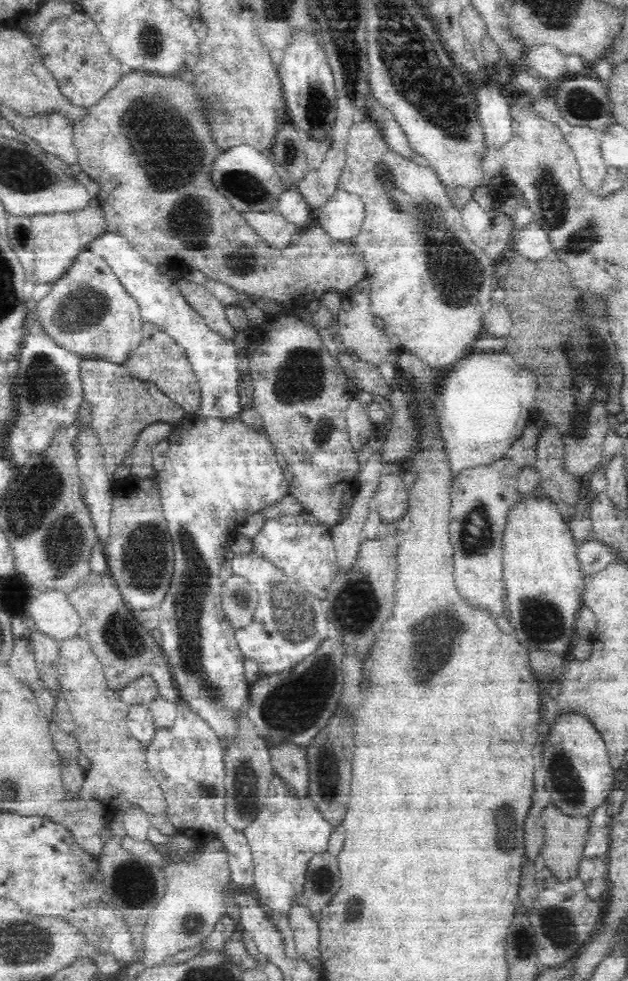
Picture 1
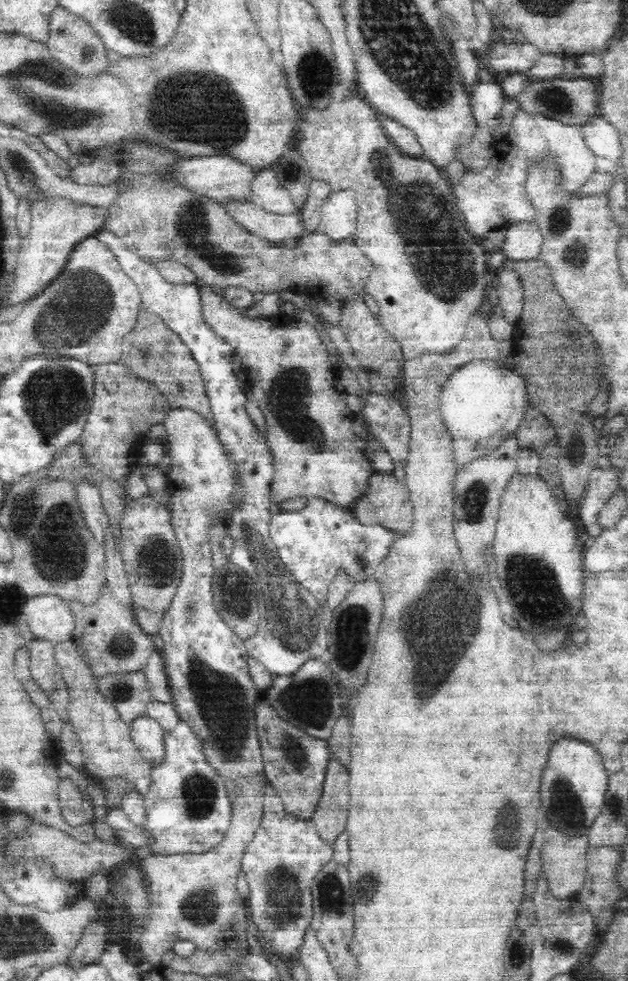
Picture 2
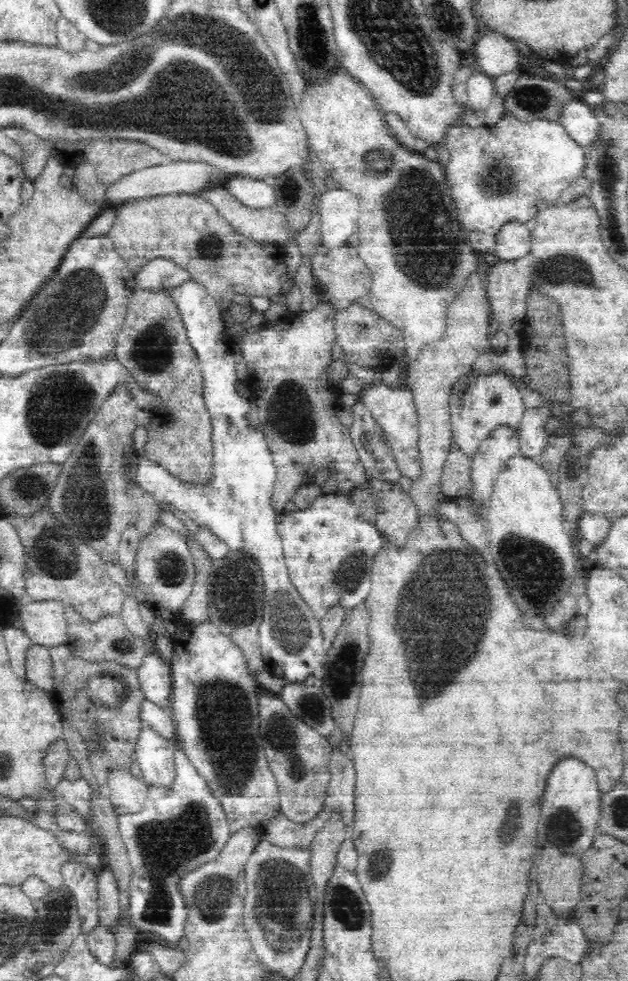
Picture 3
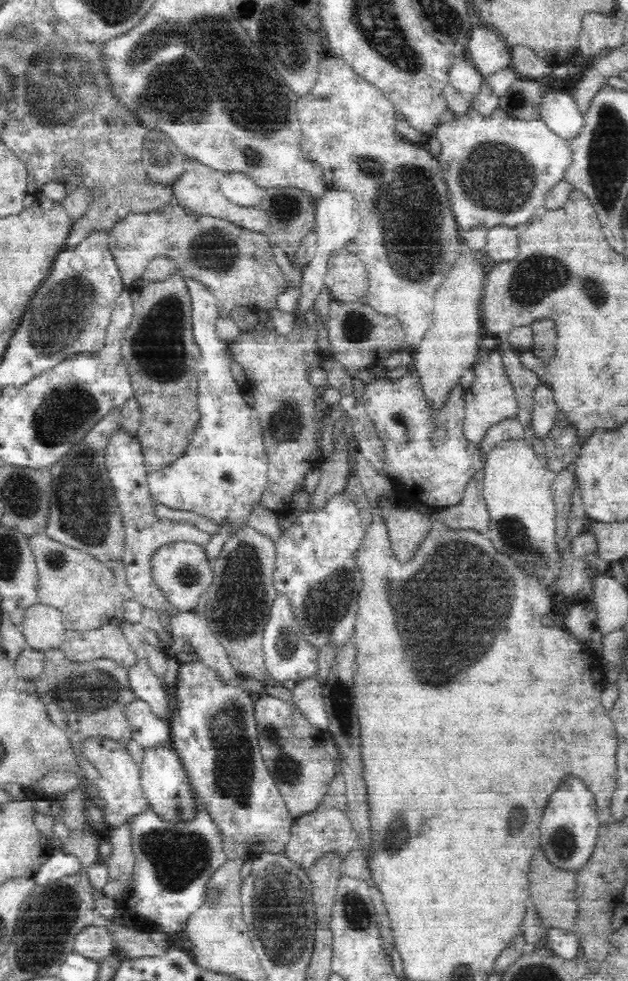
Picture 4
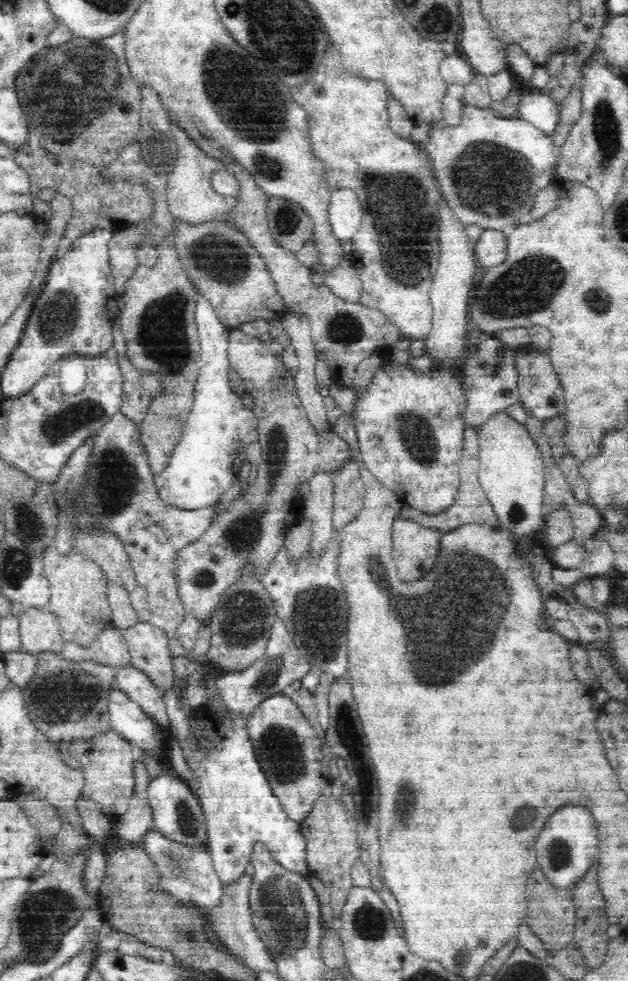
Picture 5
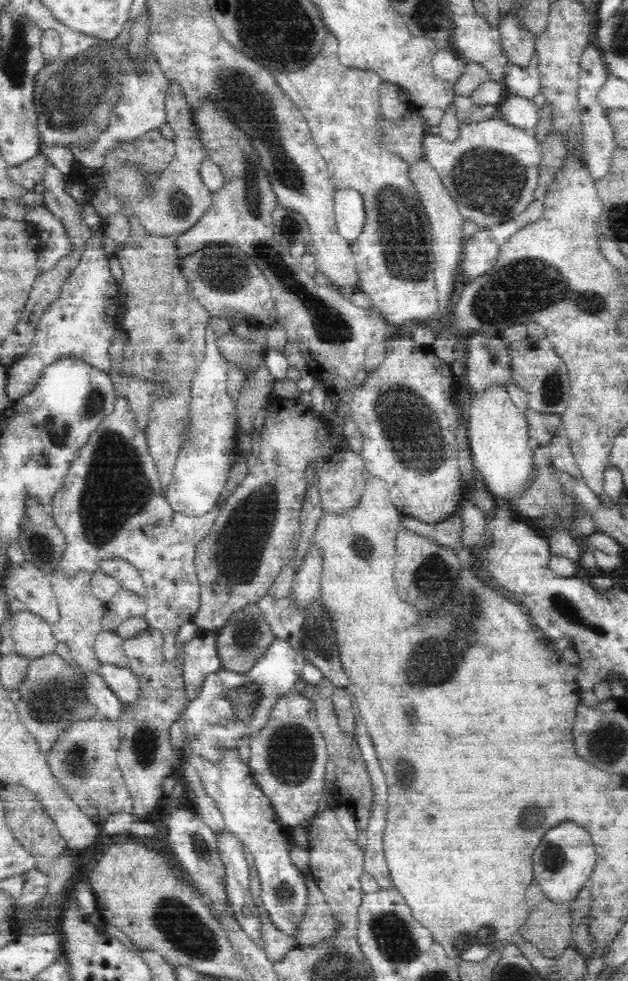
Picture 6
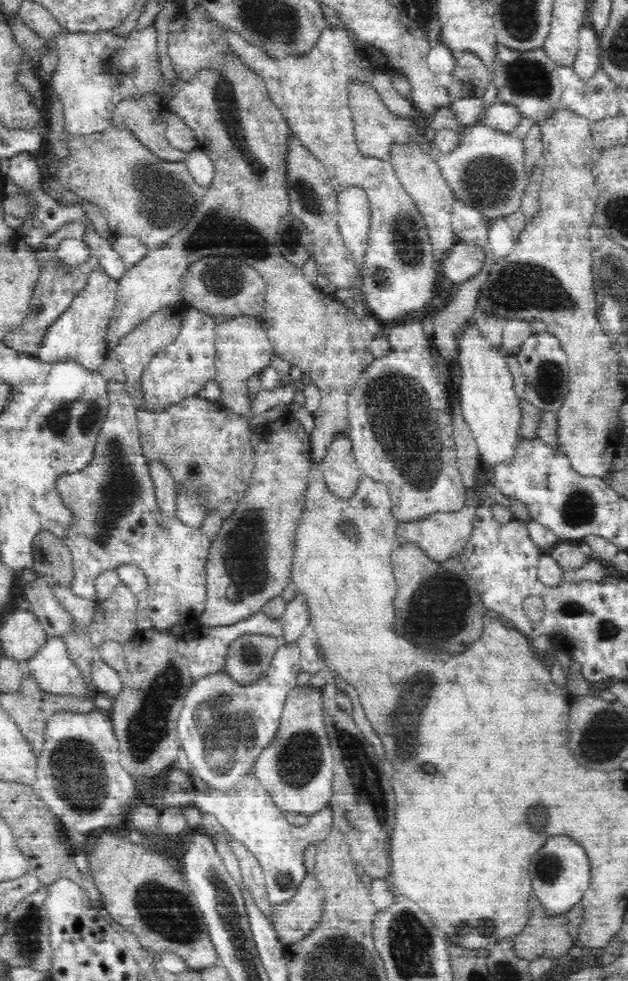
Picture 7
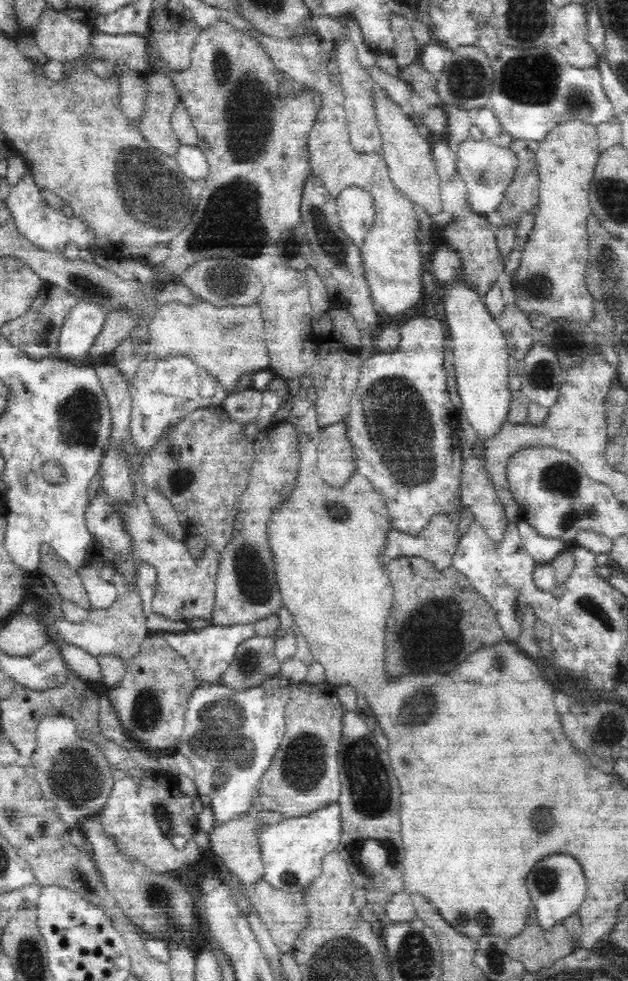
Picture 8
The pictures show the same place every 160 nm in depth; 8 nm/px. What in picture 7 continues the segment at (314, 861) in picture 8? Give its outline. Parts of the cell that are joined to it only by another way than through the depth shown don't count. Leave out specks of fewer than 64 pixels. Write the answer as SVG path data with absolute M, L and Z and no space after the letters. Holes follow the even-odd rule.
M253 769L246 770L244 774L238 776L238 780L230 786L226 786L226 789L219 788L213 784L208 784L206 788L195 789L191 794L186 792L176 791L176 794L170 794L170 792L163 793L163 798L160 802L159 811L164 812L164 809L172 808L172 806L181 807L194 807L196 806L201 811L207 811L212 813L218 819L218 822L238 840L247 850L250 852L260 863L263 878L265 879L265 888L267 891L267 897L270 906L273 909L279 909L285 904L288 904L296 896L300 888L301 881L306 872L303 862L304 847L311 840L320 840L325 838L328 828L333 821L334 815L330 808L324 808L320 812L315 812L310 816L311 820L305 826L294 826L293 822L276 806L273 798L269 795L269 792L262 786L262 783L258 780Z

